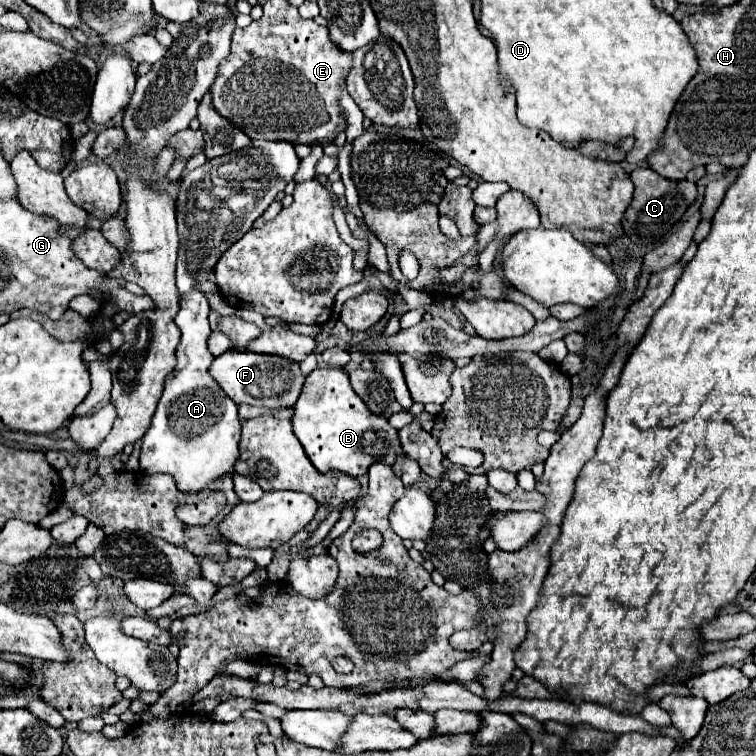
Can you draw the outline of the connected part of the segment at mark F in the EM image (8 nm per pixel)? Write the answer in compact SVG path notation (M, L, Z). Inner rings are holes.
M236 349L226 351L220 357L216 357L210 365L210 373L236 405L246 403L246 405L266 407L270 411L294 407L294 403L302 391L302 385L306 381L306 375L300 371L300 365L286 357L236 351Z

